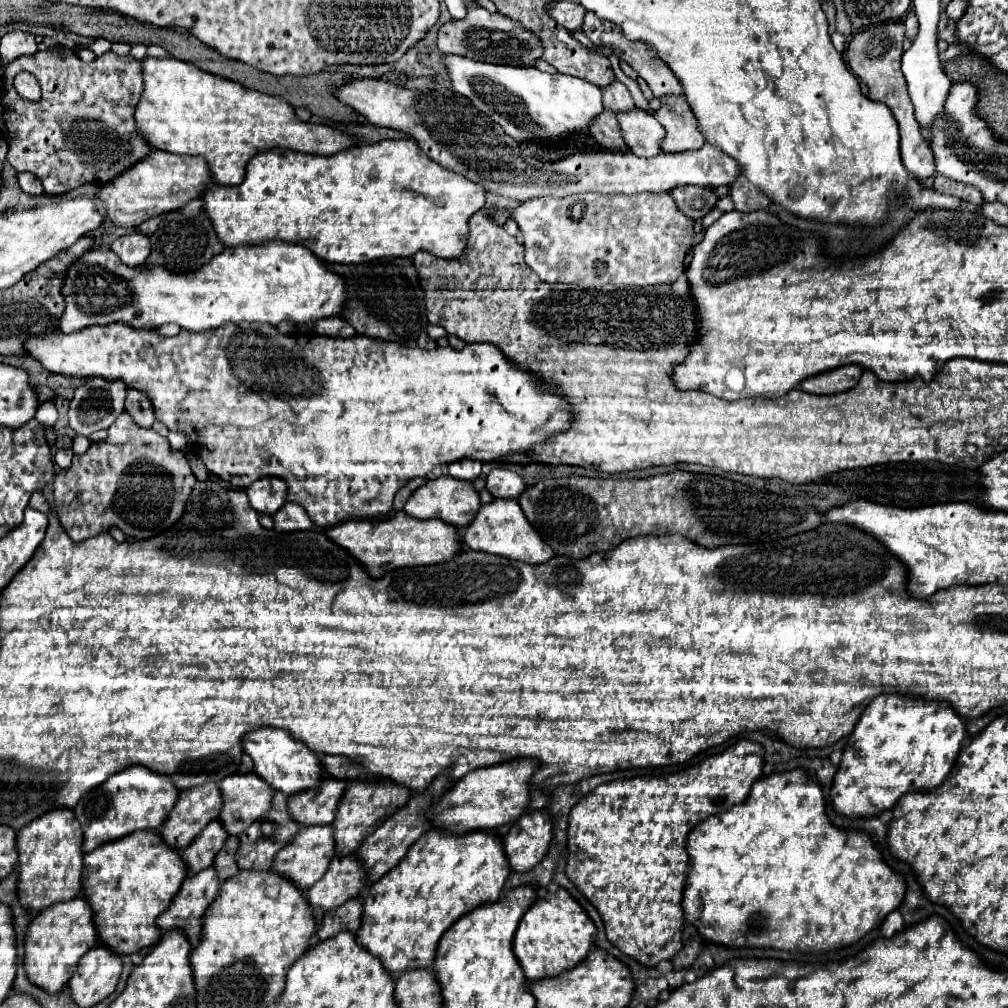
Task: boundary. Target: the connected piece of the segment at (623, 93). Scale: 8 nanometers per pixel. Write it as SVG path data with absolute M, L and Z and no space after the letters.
M612 82L608 88L602 90L602 96L604 96L604 108L612 110L614 114L628 112L628 110L636 108L628 88L622 82Z

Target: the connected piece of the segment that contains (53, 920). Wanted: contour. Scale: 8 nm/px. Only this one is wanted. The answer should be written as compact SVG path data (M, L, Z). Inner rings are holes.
M84 898L58 902L36 914L26 930L24 938L24 970L32 984L44 988L48 994L60 992L76 970L78 960L96 946L96 926L92 922L92 910Z

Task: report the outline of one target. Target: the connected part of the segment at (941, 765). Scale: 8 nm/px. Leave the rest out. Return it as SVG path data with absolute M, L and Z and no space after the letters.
M900 694L876 696L844 746L830 790L834 812L844 818L880 816L894 808L904 794L934 790L950 774L964 738L964 720L960 720L948 702L926 702Z

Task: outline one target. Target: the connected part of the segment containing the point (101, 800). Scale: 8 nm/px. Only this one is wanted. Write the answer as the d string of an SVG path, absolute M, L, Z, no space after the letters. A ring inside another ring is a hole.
M130 766L110 776L108 782L84 794L72 810L84 830L84 852L92 852L96 846L128 836L136 830L158 830L176 804L176 798L178 790L174 788L172 778L156 774L144 766Z

